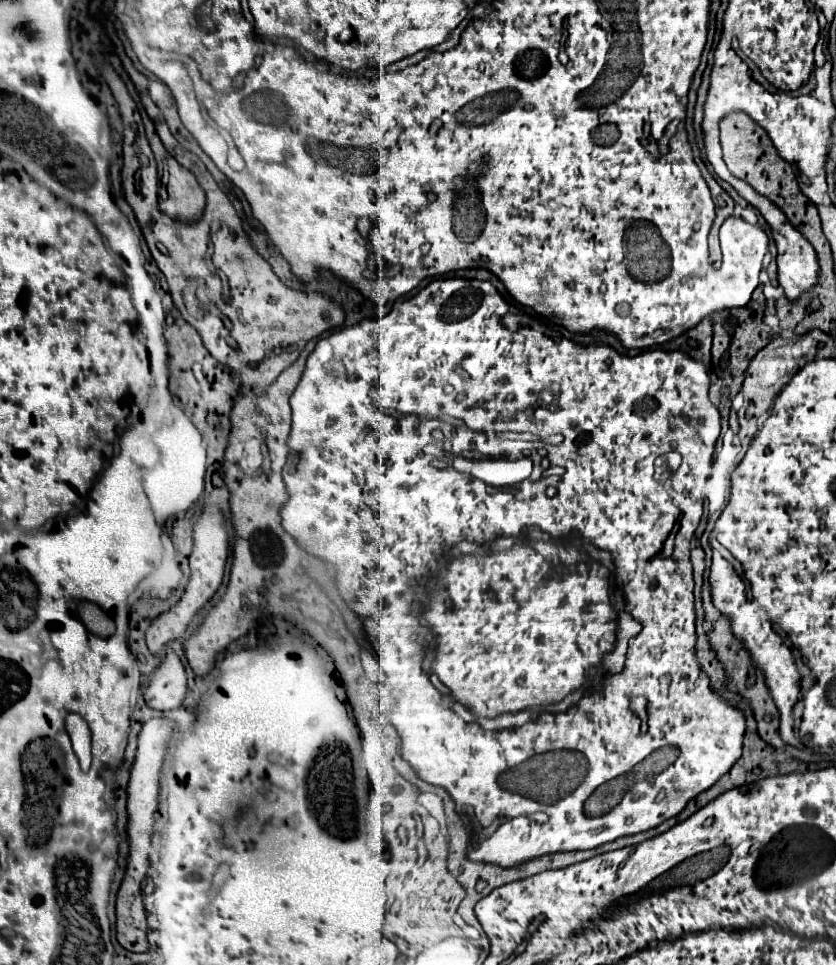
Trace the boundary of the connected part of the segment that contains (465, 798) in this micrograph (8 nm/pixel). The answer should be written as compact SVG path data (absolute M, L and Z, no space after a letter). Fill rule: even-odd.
M443 278L443 280L433 280L433 282L429 282L429 284L427 284L427 286L425 286L425 288L423 288L419 294L415 294L413 298L409 298L409 300L403 300L403 302L395 302L395 304L393 304L393 308L391 308L391 312L387 312L387 314L385 314L385 316L382 318L364 319L360 321L359 324L347 327L345 330L341 330L341 332L337 332L337 334L333 334L333 336L325 338L325 354L321 354L321 342L319 342L319 344L315 346L315 350L311 352L309 360L307 360L307 368L305 368L305 372L303 372L303 378L301 378L299 386L295 388L295 392L293 392L293 396L291 396L293 424L291 424L289 448L291 448L291 450L297 450L297 452L301 454L301 458L299 458L297 472L295 472L295 474L287 474L287 476L285 476L285 484L287 484L287 490L289 490L289 500L287 500L287 504L281 508L281 524L283 524L283 528L285 528L285 530L287 530L287 532L289 532L289 534L291 534L291 536L293 536L293 538L295 538L295 540L297 540L297 542L299 542L299 544L301 544L301 546L303 546L303 548L309 552L309 554L315 554L315 556L323 558L325 562L331 562L331 564L335 564L335 566L337 566L337 588L339 588L339 592L341 592L343 600L345 600L345 602L351 606L351 610L353 610L353 612L357 612L357 614L363 618L365 630L367 630L369 638L371 638L371 640L373 640L373 644L375 644L377 656L381 658L381 660L379 660L379 664L381 664L383 672L387 674L387 680L385 680L385 682L391 686L391 690L393 690L393 696L395 696L395 700L397 700L397 706L395 706L395 710L393 710L393 714L391 714L391 724L397 728L397 732L399 732L399 736L401 736L401 742L403 742L403 746L401 746L401 756L403 756L403 758L405 758L405 760L407 760L407 762L409 762L409 764L415 768L415 772L419 774L419 778L421 778L421 780L425 780L425 782L429 782L429 784L435 784L435 786L443 786L443 788L445 788L445 790L451 794L451 798L453 798L455 802L463 802L465 806L471 806L471 808L473 808L473 812L475 812L475 816L477 816L477 820L481 822L481 826L483 826L483 828L487 828L487 826L493 826L493 824L497 822L497 828L495 828L495 832L491 834L491 838L487 838L487 840L479 842L477 846L471 846L471 850L469 850L469 854L467 854L467 856L469 856L471 860L485 860L485 862L493 862L493 864L499 864L499 866L505 866L505 868L507 868L507 866L517 866L519 862L525 862L525 860L529 860L529 858L535 858L535 856L551 854L551 852L571 852L571 850L589 850L589 848L597 848L597 846L601 846L601 844L605 844L605 842L613 842L613 840L617 840L617 838L621 838L621 836L627 836L627 834L637 834L637 832L645 832L645 830L649 830L649 828L655 828L657 824L661 824L661 822L665 822L665 820L669 820L669 818L677 816L677 814L679 814L679 812L685 808L685 804L687 804L691 798L695 798L699 792L703 792L703 790L711 788L711 786L713 786L713 784L715 784L715 782L717 782L717 780L719 780L719 778L725 774L725 772L729 772L729 770L731 770L731 766L733 766L733 764L739 760L739 756L741 756L741 742L743 742L743 734L745 734L745 718L743 718L743 714L741 714L737 708L729 706L727 702L723 702L721 698L717 698L717 696L711 692L711 688L709 688L709 680L707 680L707 678L701 674L701 670L699 670L699 664L697 664L697 660L695 660L693 568L691 568L691 562L689 562L689 540L691 540L693 532L697 530L697 524L699 524L699 520L701 520L701 514L703 514L705 486L707 486L707 480L709 480L709 476L711 476L711 468L713 468L713 454L715 454L715 442L717 442L717 438L719 438L719 432L721 432L721 416L719 416L719 410L717 410L717 408L711 404L711 400L709 399L710 375L708 368L703 366L701 362L693 360L691 356L687 356L687 354L685 354L685 352L681 352L681 350L673 350L673 352L665 352L665 350L647 350L647 352L641 352L641 354L639 354L639 356L635 356L635 358L629 358L629 356L625 356L625 354L619 354L615 348L611 348L611 346L605 346L605 344L581 346L581 344L575 344L575 342L571 342L571 340L561 340L561 342L555 342L555 340L551 340L549 336L545 336L545 334L541 334L541 332L535 332L535 330L533 330L533 328L529 328L529 326L519 326L515 332L511 332L511 330L505 330L505 328L503 328L503 324L501 324L501 316L505 316L507 312L509 312L509 304L503 300L503 296L501 296L501 294L495 290L495 286L493 286L489 280ZM438 442L441 444L444 451L448 454L451 454L451 456L459 455L473 460L484 458L515 458L515 454L517 454L517 452L525 452L525 448L545 448L547 452L544 453L549 456L549 462L551 462L551 466L559 466L559 468L563 468L563 474L561 474L561 476L547 476L547 478L543 478L543 480L537 480L537 482L531 482L531 480L527 480L527 482L519 484L519 486L517 486L517 490L515 490L515 488L499 488L499 490L493 494L493 488L491 488L491 486L487 486L487 484L483 484L483 482L481 482L481 480L477 480L475 476L471 476L471 474L463 474L463 472L457 472L457 470L453 468L453 461L450 457L443 456L437 460L435 456L425 456L425 454L423 454L423 448L425 448L427 444L434 443L438 445ZM669 450L677 450L677 452L681 454L683 462L681 462L681 466L679 466L679 468L677 468L677 470L675 470L675 472L673 472L673 474L671 474L671 476L669 476L665 482L657 482L657 480L653 478L653 460L655 460L659 454L665 454L665 452L669 452ZM553 484L557 486L557 494L555 494L553 498L547 498L547 494L545 494L545 488L547 488L547 486L553 486ZM675 524L679 524L679 530L677 530L677 534L675 534L673 552L671 552L671 556L663 558L663 556L659 556L659 552L663 550L663 544L665 544L667 536L671 534L671 530L675 528ZM531 526L537 526L539 530L543 530L543 532L551 534L551 536L553 536L557 542L565 542L565 540L567 540L567 538L571 538L571 536L581 536L581 538L583 538L585 542L589 542L591 546L595 546L595 548L601 548L601 550L605 550L605 552L609 552L609 554L611 554L611 564L613 564L613 576L615 576L617 592L621 594L621 598L623 598L623 608L625 608L625 611L622 611L619 614L619 617L615 620L616 631L618 633L619 640L619 650L614 650L613 652L606 654L605 665L603 665L604 668L607 668L607 672L608 668L611 668L611 672L614 669L615 674L603 674L603 686L601 683L596 684L596 689L601 689L601 692L595 692L595 694L591 694L591 696L583 696L584 694L582 690L574 691L569 694L564 699L564 702L555 707L554 711L556 711L556 713L559 712L559 714L551 714L551 712L547 712L547 710L541 710L541 714L539 714L539 718L537 718L537 720L529 720L530 713L527 714L523 712L522 715L512 715L511 713L505 713L497 716L494 719L479 718L469 707L463 706L460 703L455 703L453 705L453 698L451 698L449 694L441 694L441 692L439 692L439 690L437 690L437 688L431 684L431 680L429 680L429 674L425 674L425 672L421 670L421 664L423 664L425 658L425 649L423 652L423 646L424 642L429 637L430 630L426 625L423 626L423 624L421 624L419 615L413 614L413 610L421 608L421 606L423 606L423 600L425 600L425 596L427 596L427 588L423 586L423 582L427 582L427 580L429 580L429 574L427 574L427 572L431 572L431 570L435 568L435 548L439 548L439 546L443 546L443 544L447 544L447 546L451 546L451 544L459 544L459 542L463 542L463 540L467 540L467 542L479 542L479 544L493 544L497 536L523 536L523 534L525 534L525 530L527 530L527 528L531 528ZM409 580L415 580L415 582L419 582L419 584L415 584L415 586L411 586L411 588L409 588ZM658 704L661 704L661 708L665 708L665 720L667 720L667 724L669 724L669 726L671 726L671 722L673 722L673 720L681 720L681 732L679 732L681 736L675 736L675 738L671 736L671 738L667 738L667 734L665 734L665 742L671 742L671 744L675 744L675 746L677 746L677 750L679 750L679 758L677 758L677 760L675 760L675 762L673 762L673 764L671 764L671 766L669 766L665 772L661 772L659 776L655 776L655 778L651 778L651 780L643 782L643 786L633 786L633 788L631 788L631 790L629 790L629 792L623 796L621 804L617 804L617 806L615 806L611 812L607 812L607 814L603 814L603 816L599 816L599 818L595 818L595 816L589 816L589 814L585 812L585 802L587 802L587 798L593 794L593 790L595 790L597 786L601 786L603 782L607 782L607 780L611 780L611 778L617 778L619 774L623 774L623 770L631 770L631 766L635 766L637 762L641 762L641 760L643 760L643 758L645 758L645 756L651 752L651 748L649 748L647 740L645 740L641 734L648 734L648 723L653 720L653 713L660 709ZM629 705L632 705L632 714L640 719L641 734L639 734L639 720L631 716ZM559 748L573 748L573 750L579 750L579 752L583 752L583 754L587 756L587 760L589 760L589 776L587 776L587 778L581 782L581 790L575 790L573 794L569 794L567 798L559 800L559 802L556 804L541 804L541 802L537 802L537 800L531 800L531 798L527 798L527 796L509 798L509 800L521 800L521 802L511 802L511 804L505 804L505 794L509 794L509 790L505 790L505 788L499 784L499 776L501 776L501 774L503 774L507 768L519 766L521 762L525 762L527 758L531 758L531 756L535 756L535 754L539 754L539 752L549 752L549 750L559 750Z

